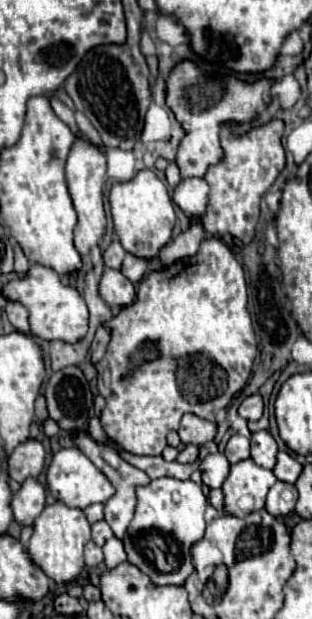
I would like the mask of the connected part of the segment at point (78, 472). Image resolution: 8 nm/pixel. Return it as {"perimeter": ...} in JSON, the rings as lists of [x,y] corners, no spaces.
{"perimeter":[[[80,448],[58,450],[52,458],[52,464],[48,466],[46,480],[56,500],[64,502],[70,508],[86,508],[96,502],[108,502],[116,492],[110,480],[92,464],[92,460],[88,460],[88,456],[84,456],[84,452],[80,452]]]}

